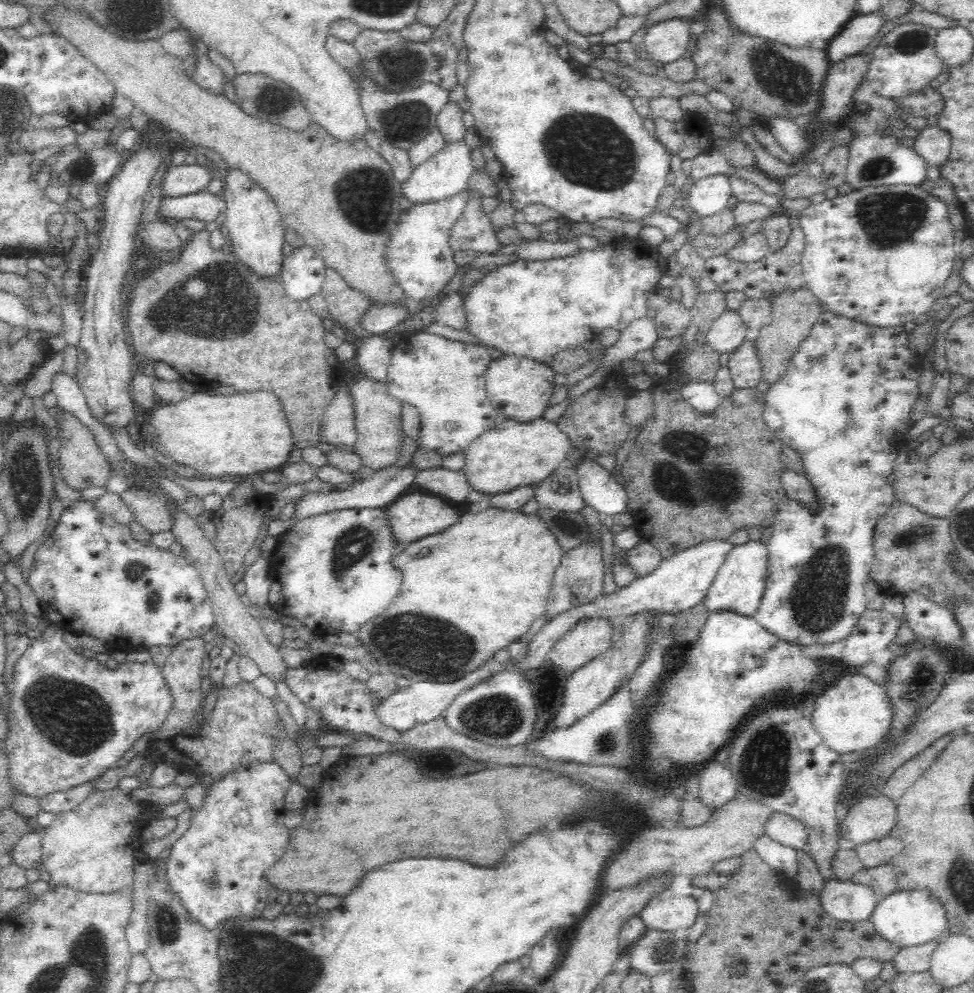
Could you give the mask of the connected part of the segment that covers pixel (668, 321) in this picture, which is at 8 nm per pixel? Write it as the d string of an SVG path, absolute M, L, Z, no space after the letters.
M670 301L655 312L653 318L659 338L674 338L684 334L691 322L691 312L682 302Z

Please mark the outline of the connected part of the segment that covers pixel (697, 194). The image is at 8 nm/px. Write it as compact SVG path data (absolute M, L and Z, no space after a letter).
M722 174L706 176L689 187L688 206L702 217L718 214L732 198L731 188L730 180Z

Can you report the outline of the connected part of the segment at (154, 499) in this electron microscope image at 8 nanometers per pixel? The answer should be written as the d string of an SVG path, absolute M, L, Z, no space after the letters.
M130 486L120 492L122 501L130 507L133 519L138 521L150 533L171 530L174 524L174 512L181 502L170 497L163 488Z

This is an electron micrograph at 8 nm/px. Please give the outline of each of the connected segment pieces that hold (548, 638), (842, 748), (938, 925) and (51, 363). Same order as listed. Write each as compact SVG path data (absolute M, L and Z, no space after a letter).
M706 540L694 546L678 551L676 554L663 558L662 562L648 574L634 577L628 584L619 586L612 594L603 593L592 599L592 602L574 606L570 610L561 612L556 618L547 622L536 634L530 636L528 658L516 660L520 671L528 668L538 668L546 660L549 650L555 642L571 628L574 628L580 620L588 618L621 618L632 613L642 611L660 611L676 614L701 603L705 592L710 588L716 571L724 562L725 554L734 547L725 540Z
M852 672L840 676L816 698L811 721L824 744L841 755L877 748L892 732L894 714L894 703L886 687Z
M926 890L897 891L881 898L870 921L885 940L896 943L900 948L929 944L947 931L944 904Z
M62 352L53 354L45 364L42 364L31 378L24 383L24 396L26 398L44 397L46 393L50 393L53 388L53 381L63 373L64 355Z

